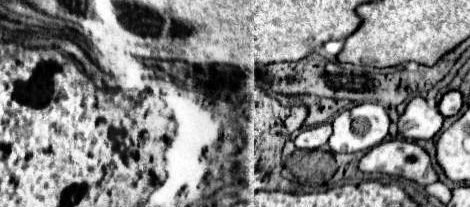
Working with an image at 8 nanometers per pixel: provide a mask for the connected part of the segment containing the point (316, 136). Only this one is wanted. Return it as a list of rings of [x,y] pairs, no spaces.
[[[322,123],[322,125],[316,125],[316,127],[304,127],[298,133],[298,137],[294,139],[294,145],[298,149],[318,149],[318,147],[326,145],[330,133],[332,133],[330,123]]]

